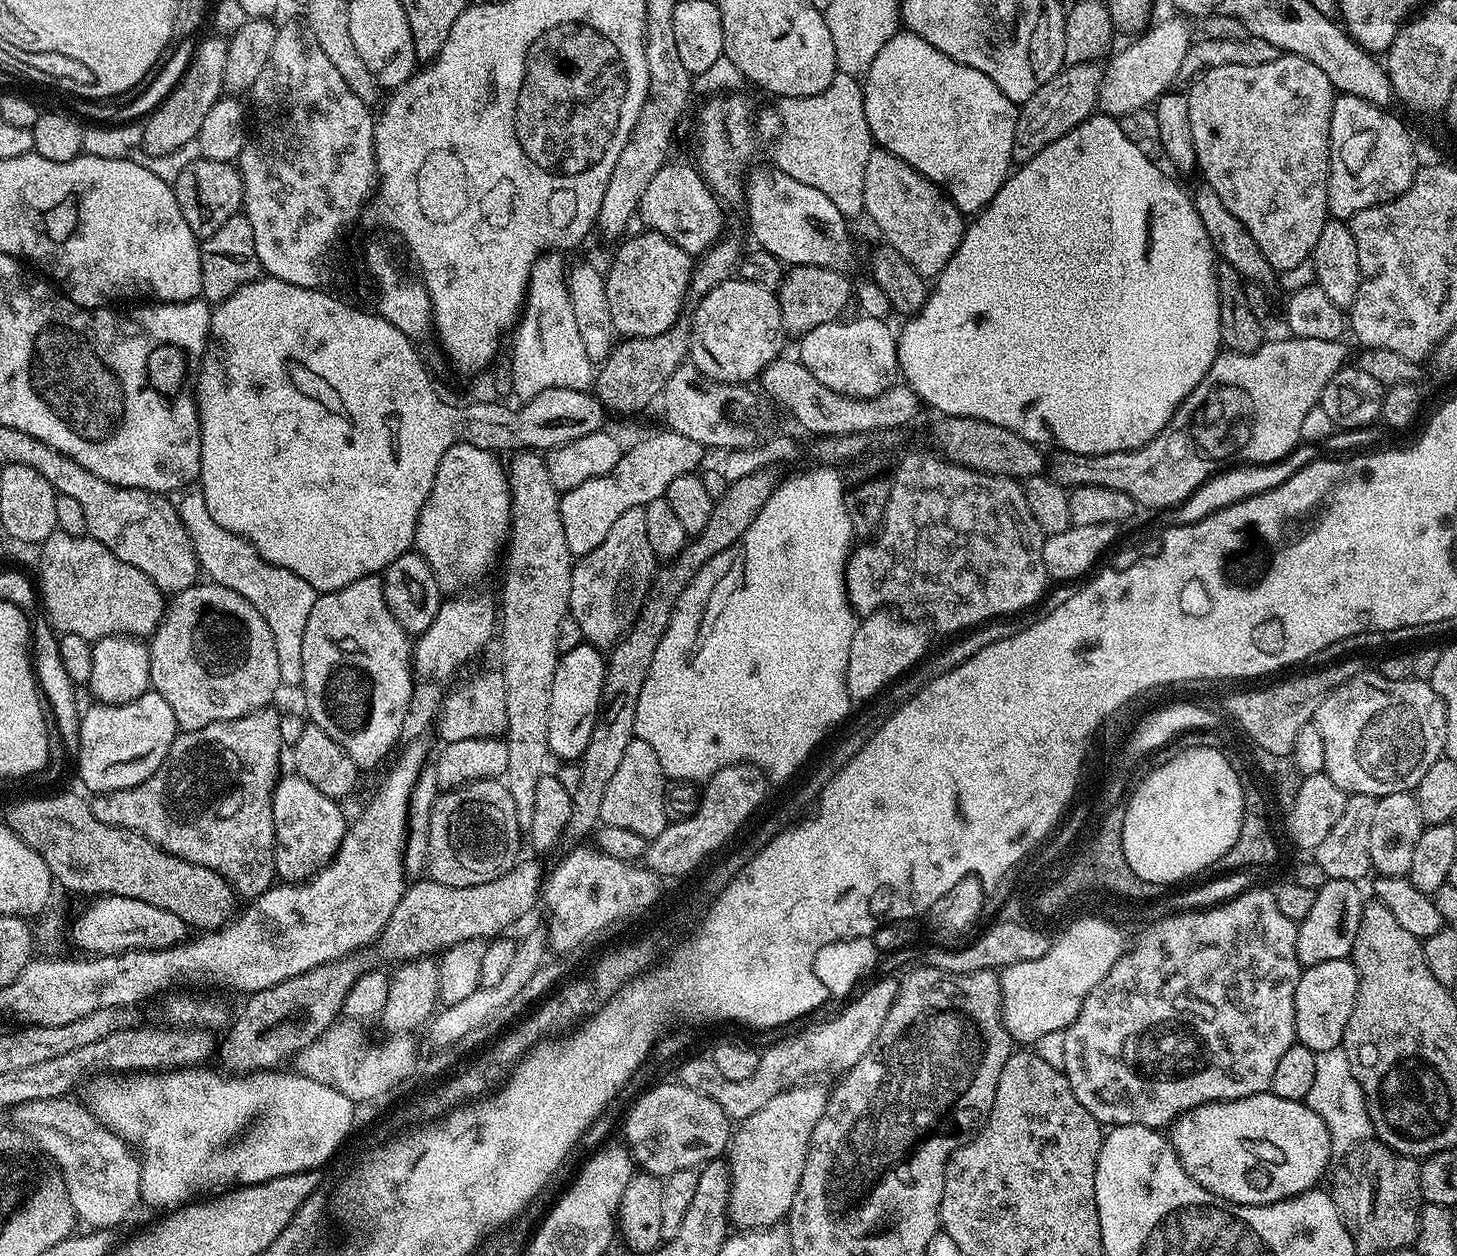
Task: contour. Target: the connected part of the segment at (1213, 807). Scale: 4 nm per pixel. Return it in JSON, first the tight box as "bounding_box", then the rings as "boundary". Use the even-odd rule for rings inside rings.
{"bounding_box":[1125,748,1240,886],"boundary":[[[1188,748],[1185,752],[1178,753],[1177,756],[1169,755],[1167,759],[1169,768],[1160,769],[1158,775],[1152,776],[1152,780],[1144,784],[1144,789],[1137,793],[1130,810],[1125,812],[1128,815],[1128,829],[1126,829],[1128,865],[1130,870],[1134,870],[1134,874],[1138,878],[1142,878],[1144,883],[1149,886],[1176,884],[1179,880],[1188,880],[1191,876],[1206,871],[1207,868],[1211,869],[1222,858],[1220,852],[1224,852],[1224,848],[1228,848],[1228,844],[1232,844],[1232,840],[1236,840],[1236,828],[1240,828],[1240,784],[1236,784],[1236,776],[1232,776],[1232,768],[1228,768],[1228,764],[1224,764],[1227,758],[1223,751],[1219,752],[1216,748]]]}

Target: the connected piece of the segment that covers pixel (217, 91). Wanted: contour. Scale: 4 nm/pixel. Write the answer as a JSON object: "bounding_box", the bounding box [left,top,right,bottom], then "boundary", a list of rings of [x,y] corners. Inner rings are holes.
{"bounding_box":[143,34,228,156],"boundary":[[[211,34],[196,48],[196,57],[188,64],[184,77],[175,81],[174,87],[159,104],[147,113],[148,121],[143,121],[143,151],[149,156],[165,156],[186,142],[197,139],[200,127],[210,108],[225,95],[226,50],[228,40],[223,35]]]}

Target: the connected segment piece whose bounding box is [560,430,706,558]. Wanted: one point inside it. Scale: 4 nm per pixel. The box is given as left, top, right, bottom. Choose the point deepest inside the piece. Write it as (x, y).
(643, 474)

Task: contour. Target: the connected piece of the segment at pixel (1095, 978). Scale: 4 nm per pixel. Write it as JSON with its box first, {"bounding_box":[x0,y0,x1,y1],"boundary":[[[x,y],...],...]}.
{"bounding_box":[999,916,1126,1045],"boundary":[[[1086,916],[1086,926],[1072,928],[1072,936],[1057,935],[1051,941],[1048,951],[1042,954],[1042,958],[1018,962],[999,973],[1000,993],[1004,996],[1004,1025],[1017,1045],[1035,1045],[1042,1034],[1063,1032],[1070,1027],[1074,1018],[1078,1018],[1078,1010],[1082,1010],[1082,1002],[1086,1002],[1090,990],[1094,990],[1094,986],[1098,986],[1098,982],[1102,982],[1102,978],[1110,974],[1110,966],[1114,966],[1114,962],[1118,962],[1118,958],[1126,950],[1123,930],[1115,928],[1108,920],[1099,920],[1097,916]]]}

